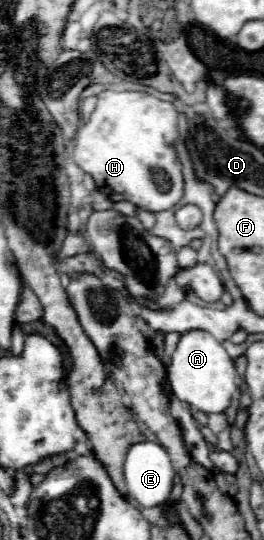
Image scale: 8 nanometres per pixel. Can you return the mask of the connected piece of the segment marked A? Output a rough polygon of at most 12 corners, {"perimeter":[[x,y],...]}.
{"perimeter":[[205,330],[181,334],[167,380],[207,414],[237,390],[233,360]]}

